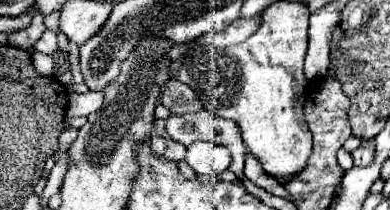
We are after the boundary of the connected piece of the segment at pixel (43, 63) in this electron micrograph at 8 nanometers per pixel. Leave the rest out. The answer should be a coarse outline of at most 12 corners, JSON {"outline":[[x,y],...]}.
{"outline":[[32,53],[40,75],[54,75],[50,55]]}

